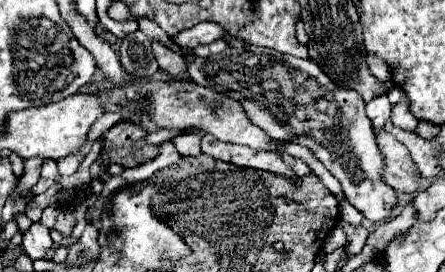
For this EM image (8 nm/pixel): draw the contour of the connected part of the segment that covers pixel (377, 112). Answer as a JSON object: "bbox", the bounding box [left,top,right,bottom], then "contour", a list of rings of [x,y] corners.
{"bbox":[366,93,390,131],"contour":[[[380,93],[378,97],[374,97],[372,101],[366,103],[366,115],[370,117],[372,125],[374,125],[374,131],[376,129],[382,129],[384,123],[390,119],[390,103],[388,103],[388,95],[386,93]]]}

